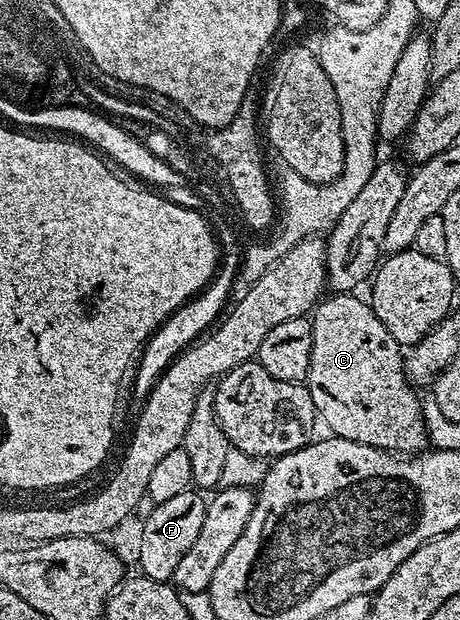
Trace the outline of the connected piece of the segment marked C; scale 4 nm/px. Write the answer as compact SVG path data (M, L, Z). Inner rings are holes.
M333 293L330 296L330 299L328 297L322 298L311 312L313 336L311 337L311 365L309 366L307 386L320 422L322 424L325 422L333 430L330 432L336 438L359 441L363 445L378 447L380 451L400 453L405 457L424 452L430 446L429 434L425 428L425 412L422 400L417 400L416 393L418 394L418 392L415 390L414 384L409 382L409 376L405 374L405 355L402 348L395 341L395 337L391 337L391 333L387 333L387 325L383 325L383 321L379 321L379 317L375 317L372 306L364 298L361 298L362 300L356 299L358 296L353 293Z

